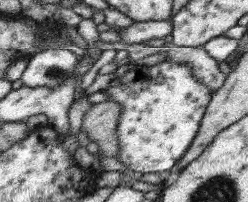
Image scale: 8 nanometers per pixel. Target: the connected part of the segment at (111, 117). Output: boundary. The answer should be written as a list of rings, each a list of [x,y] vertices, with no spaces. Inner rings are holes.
[[[110,100],[95,103],[84,114],[81,130],[86,131],[89,141],[95,141],[98,151],[104,157],[112,157],[118,153],[117,138],[118,119],[121,107]]]

